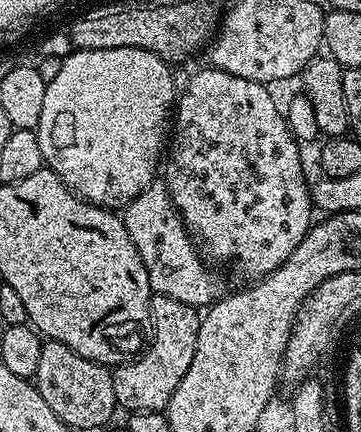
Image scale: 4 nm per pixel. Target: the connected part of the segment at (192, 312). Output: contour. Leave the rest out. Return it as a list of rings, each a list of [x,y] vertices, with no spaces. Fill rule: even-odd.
[[[153,293],[151,297],[151,340],[147,348],[132,363],[113,369],[115,399],[122,410],[129,413],[155,413],[168,406],[175,387],[183,383],[191,359],[195,359],[195,343],[199,343],[202,314],[194,306],[167,299],[167,295]]]

